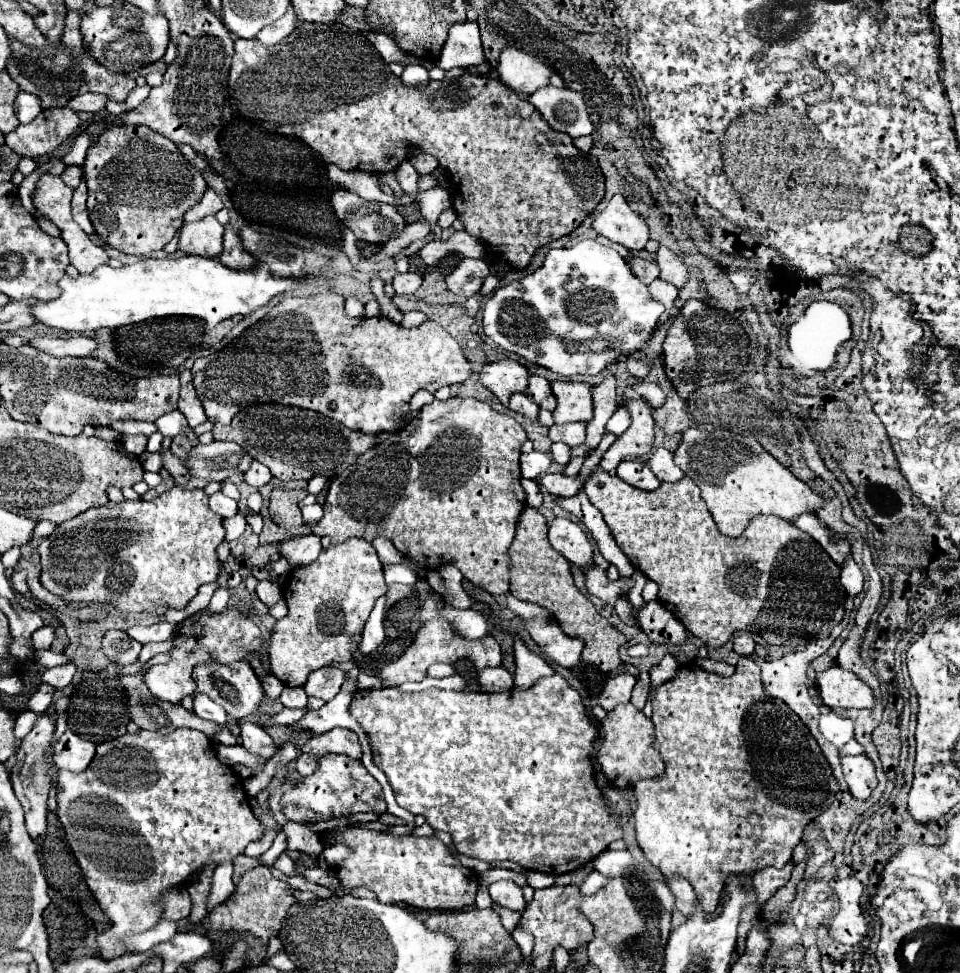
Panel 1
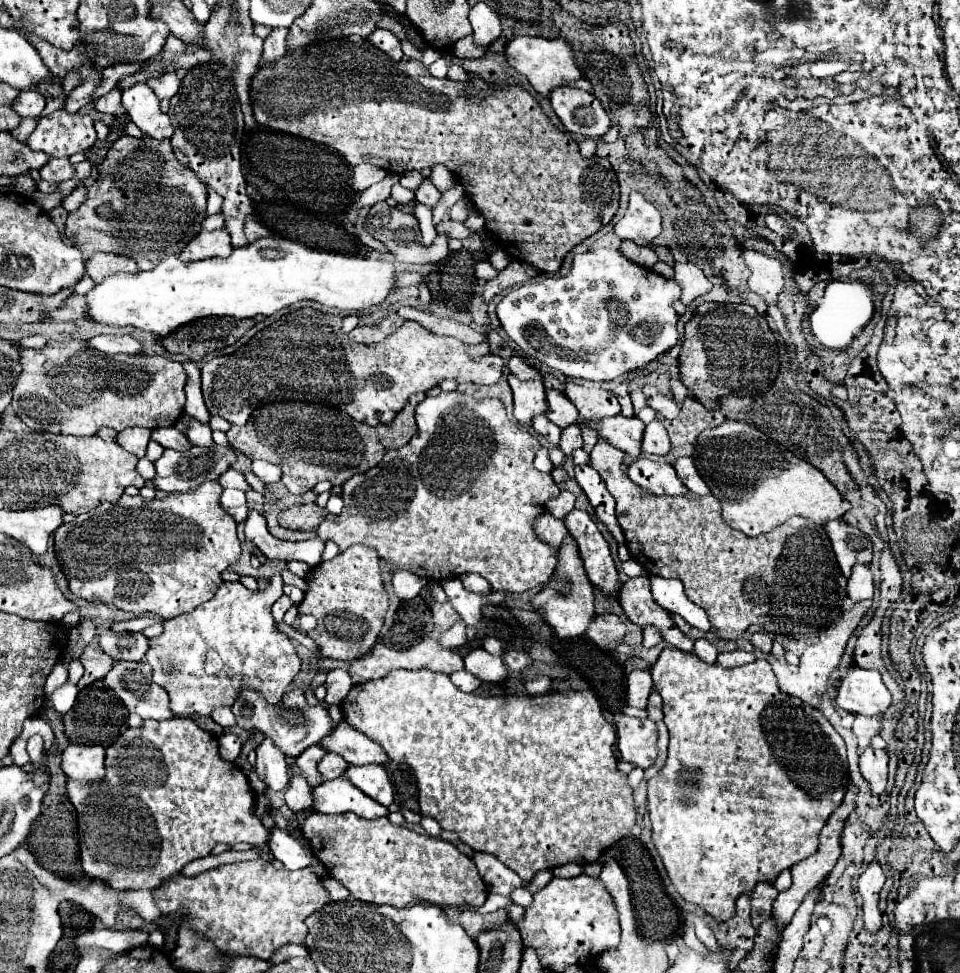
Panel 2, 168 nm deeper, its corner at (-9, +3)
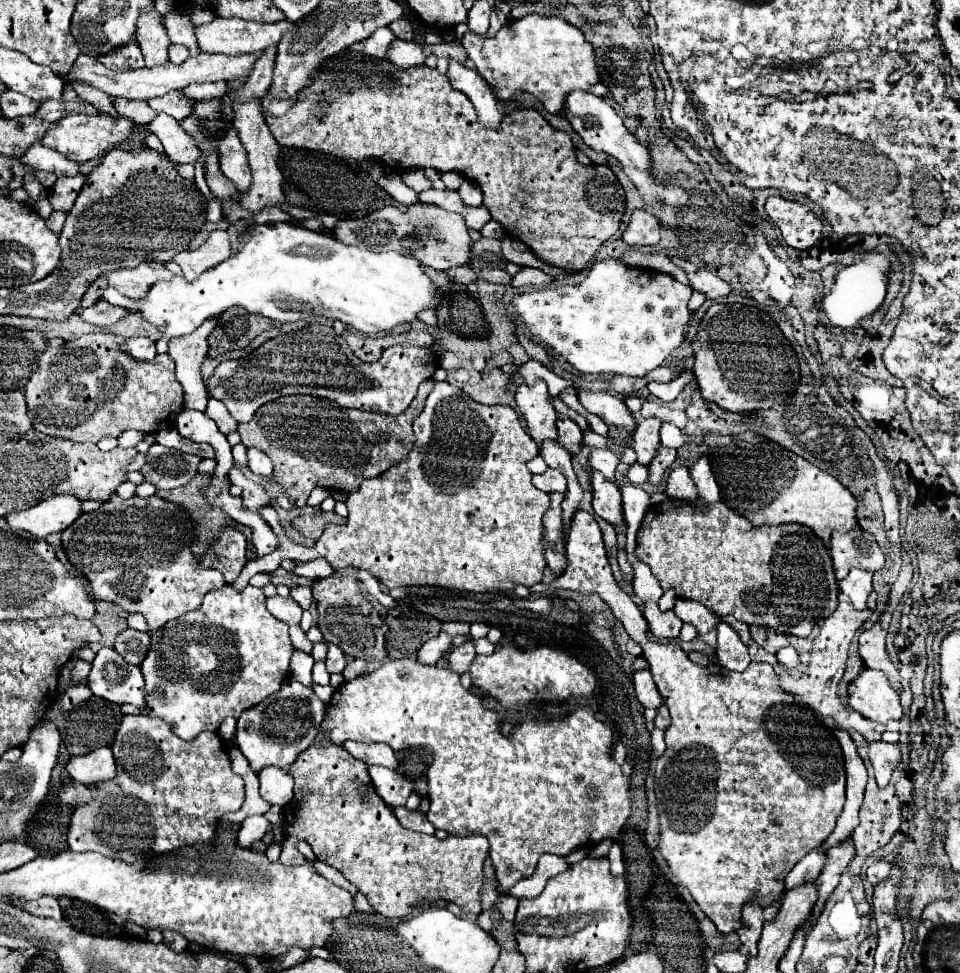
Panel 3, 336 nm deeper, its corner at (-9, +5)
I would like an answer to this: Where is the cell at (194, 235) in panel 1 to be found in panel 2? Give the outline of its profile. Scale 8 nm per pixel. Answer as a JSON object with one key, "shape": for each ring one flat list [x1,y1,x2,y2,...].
{"shape":[[201,229,197,233,197,237,193,237,189,241,189,245,185,245,185,249,179,253,179,257,183,261,197,261,197,259,207,259,207,257,227,257,233,251,231,241,229,241,229,233,225,233,223,229,215,229,215,231,207,231]]}

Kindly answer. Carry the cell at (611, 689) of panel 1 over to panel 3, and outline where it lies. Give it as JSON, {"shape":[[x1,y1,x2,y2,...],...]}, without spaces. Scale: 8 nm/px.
{"shape":[[643,669,643,671,637,671,633,675,633,685,635,685,635,693,637,693,637,699,641,701,643,707,659,707,663,703,659,691,657,691,657,685,653,681,653,675,649,669]]}

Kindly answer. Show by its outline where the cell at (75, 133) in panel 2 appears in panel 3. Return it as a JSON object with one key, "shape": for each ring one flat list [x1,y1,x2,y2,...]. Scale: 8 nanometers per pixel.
{"shape":[[81,113,81,115,71,115,71,117,57,121,55,127,45,133,43,145,63,153,71,161,83,163,83,161,97,159,97,157,105,155,109,149,117,147,119,143,131,139,133,129,135,129,135,123,127,117,111,117,111,115,105,115,105,113,95,113,95,115]]}

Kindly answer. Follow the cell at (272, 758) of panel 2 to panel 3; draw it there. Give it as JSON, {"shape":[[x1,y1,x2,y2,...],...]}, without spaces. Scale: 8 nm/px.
{"shape":[[265,767,259,773,261,797,269,805,287,805,293,799,293,779,279,767]]}

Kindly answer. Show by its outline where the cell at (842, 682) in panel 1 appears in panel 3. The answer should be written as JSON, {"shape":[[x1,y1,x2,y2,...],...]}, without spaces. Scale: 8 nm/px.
{"shape":[[863,669,861,675,851,683,849,707,863,717,883,725,903,717,899,693,889,685,881,671,873,669]]}

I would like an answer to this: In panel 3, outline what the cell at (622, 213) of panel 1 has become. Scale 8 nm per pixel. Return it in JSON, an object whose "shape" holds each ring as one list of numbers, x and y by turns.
{"shape":[[639,209,633,213,631,223,627,225,621,239,631,247,657,245,659,243,659,221,653,215,649,215,647,211]]}

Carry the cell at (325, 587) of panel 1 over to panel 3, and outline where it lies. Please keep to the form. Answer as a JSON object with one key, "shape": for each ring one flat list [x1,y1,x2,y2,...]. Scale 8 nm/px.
{"shape":[[341,569,327,579,319,579,313,583,313,599,317,601,319,623,323,637,329,643,335,643,343,649,345,655,371,661,383,661,387,657,385,649,385,631,387,625,381,615,369,605,369,601,361,595,357,587,359,579,355,577,355,569]]}

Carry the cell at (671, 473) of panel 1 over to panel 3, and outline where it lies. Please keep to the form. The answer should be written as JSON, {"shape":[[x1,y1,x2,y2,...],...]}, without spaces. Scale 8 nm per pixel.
{"shape":[[699,457,699,461,691,467,691,477,699,489,699,501,715,503,721,499,721,491,717,487,717,479,713,475,713,469,709,467,709,457]]}

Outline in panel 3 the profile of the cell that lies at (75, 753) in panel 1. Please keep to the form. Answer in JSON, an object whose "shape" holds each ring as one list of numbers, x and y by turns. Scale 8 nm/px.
{"shape":[[101,747,87,755,71,757,71,761,67,763,67,771,71,773,75,781,81,781,87,785,111,781,117,775,115,757,111,753,111,747]]}

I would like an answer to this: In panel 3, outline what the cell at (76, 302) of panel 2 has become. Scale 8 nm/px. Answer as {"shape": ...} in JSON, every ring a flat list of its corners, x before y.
{"shape":[[101,299,97,305,89,307,89,309,79,309,81,317,93,325,113,325,119,319,131,315,131,311,125,311,125,307,113,307,111,303,107,303,105,299]]}

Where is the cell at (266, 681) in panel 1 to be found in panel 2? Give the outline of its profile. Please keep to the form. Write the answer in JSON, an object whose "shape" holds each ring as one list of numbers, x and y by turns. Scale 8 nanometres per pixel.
{"shape":[[277,569,269,579,265,591,253,593,245,589,241,583,223,583,213,599,205,605,199,605,195,611,179,615,163,623,165,631,159,637,150,639,149,651,145,655,147,663,153,667,153,681,159,683,171,697,171,711,177,717,187,717,191,713,199,713,209,717,217,705,233,705,241,685,249,685,255,691,263,693,269,703,279,703,289,689,289,683,299,671,299,657,287,639,287,635,279,633,275,621,271,617,271,605,283,595,283,579]]}

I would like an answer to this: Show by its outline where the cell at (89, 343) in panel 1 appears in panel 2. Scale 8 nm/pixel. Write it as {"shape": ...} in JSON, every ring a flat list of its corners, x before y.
{"shape":[[97,335,89,339,89,345,93,345,93,349,99,349,103,353,139,353,141,351,141,343,137,339,133,339,131,335]]}

